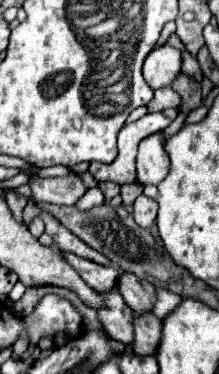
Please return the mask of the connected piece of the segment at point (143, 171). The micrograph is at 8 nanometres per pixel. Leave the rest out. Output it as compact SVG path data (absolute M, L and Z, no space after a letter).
M154 133L140 141L136 167L138 167L138 183L142 185L148 185L148 183L158 185L168 175L170 161L164 149L162 133Z

